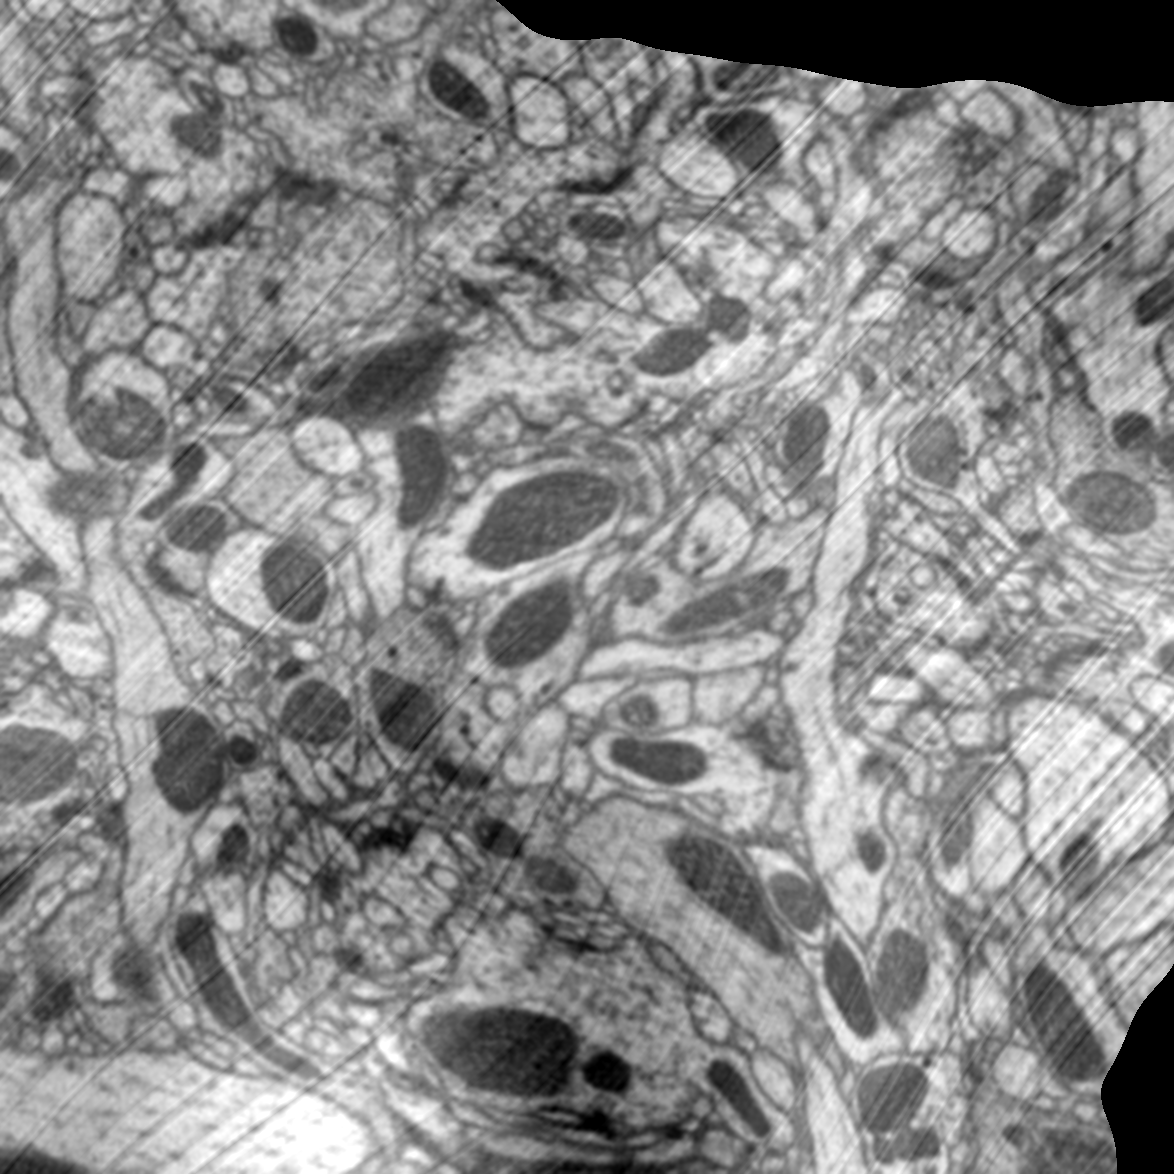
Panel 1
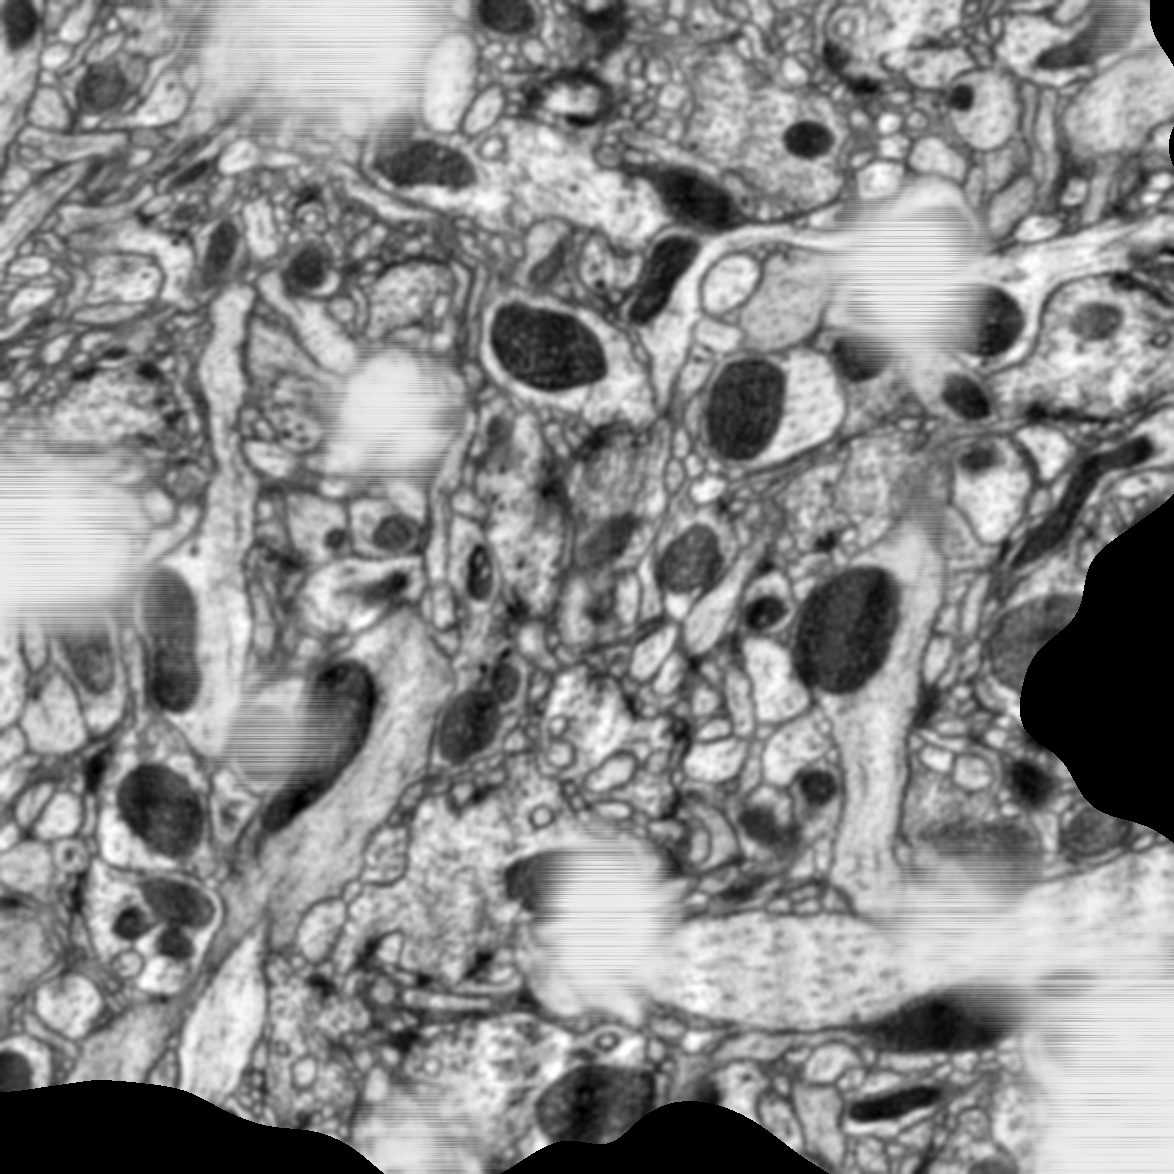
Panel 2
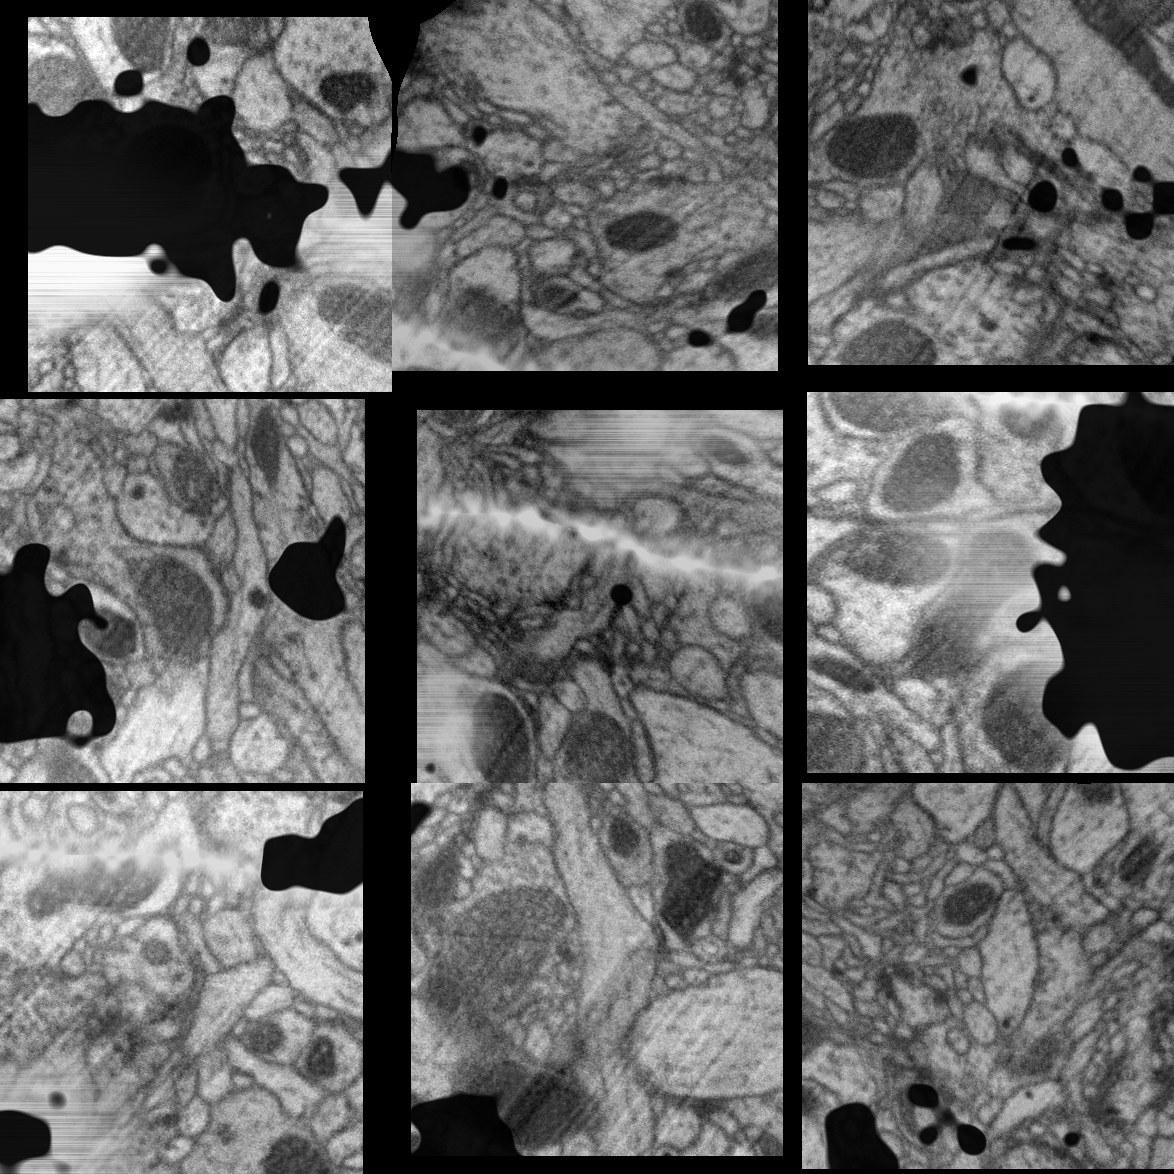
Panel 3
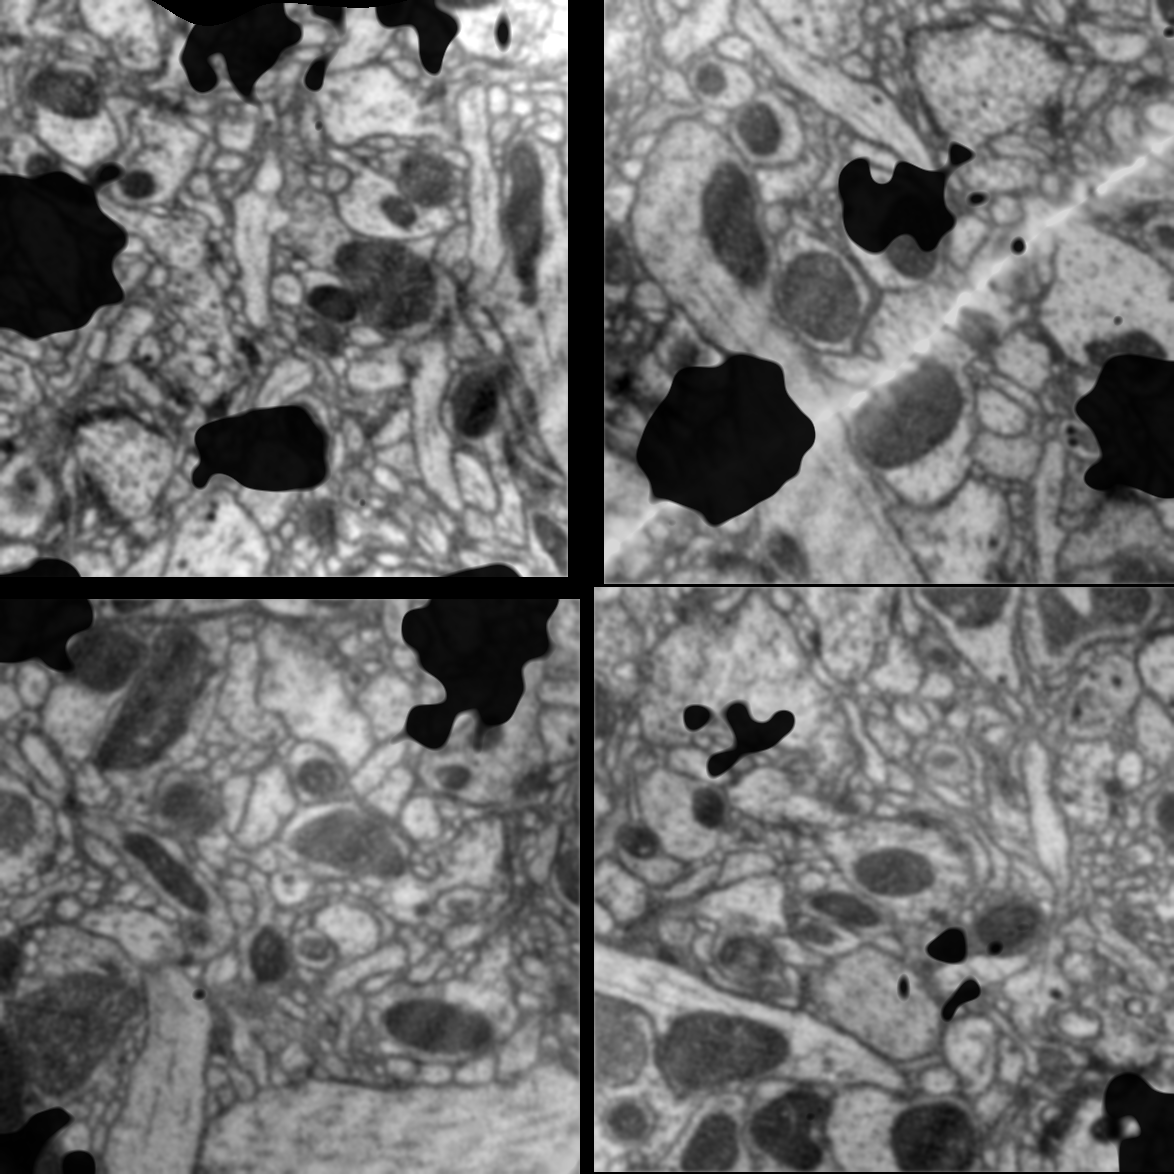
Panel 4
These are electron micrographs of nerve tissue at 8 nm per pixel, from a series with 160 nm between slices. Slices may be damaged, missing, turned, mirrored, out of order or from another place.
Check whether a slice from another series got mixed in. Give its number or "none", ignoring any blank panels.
none

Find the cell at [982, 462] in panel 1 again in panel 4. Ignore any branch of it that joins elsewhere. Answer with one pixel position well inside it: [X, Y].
[475, 488]

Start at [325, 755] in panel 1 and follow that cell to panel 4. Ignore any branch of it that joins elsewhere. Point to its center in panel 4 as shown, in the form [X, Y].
[392, 704]

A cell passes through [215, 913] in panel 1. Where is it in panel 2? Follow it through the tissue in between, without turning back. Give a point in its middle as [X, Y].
[795, 744]

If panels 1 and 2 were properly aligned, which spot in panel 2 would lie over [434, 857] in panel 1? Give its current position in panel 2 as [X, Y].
[563, 704]

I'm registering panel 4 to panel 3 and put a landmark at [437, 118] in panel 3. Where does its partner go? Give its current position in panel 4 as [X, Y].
[685, 748]

